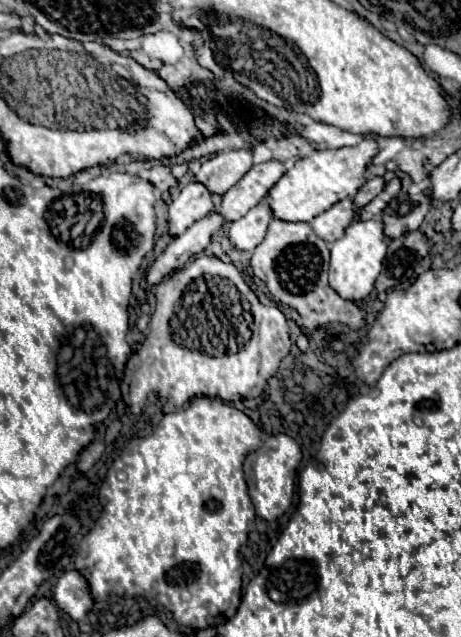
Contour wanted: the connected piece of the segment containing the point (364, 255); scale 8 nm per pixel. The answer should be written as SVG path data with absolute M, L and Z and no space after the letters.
M355 220L347 226L343 238L331 244L331 262L329 262L329 284L345 300L359 302L367 298L373 290L375 278L381 272L381 262L385 258L387 244L383 234L383 224L377 220Z

